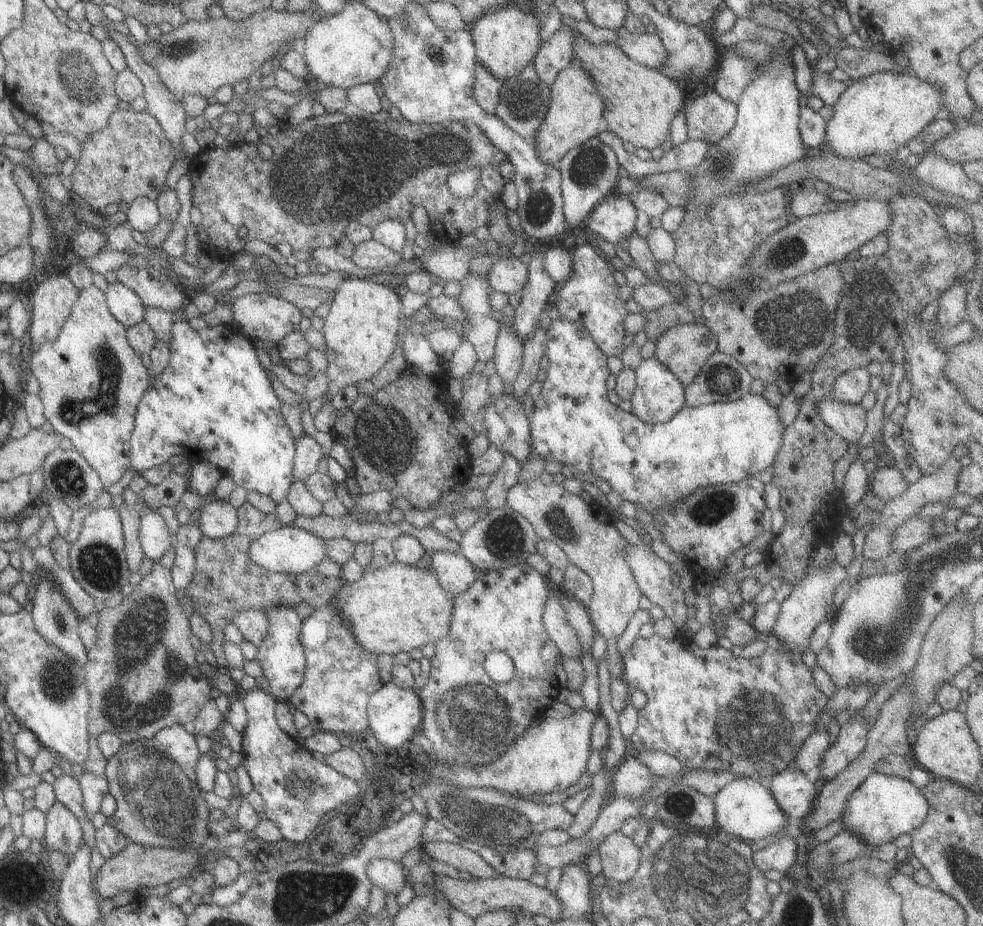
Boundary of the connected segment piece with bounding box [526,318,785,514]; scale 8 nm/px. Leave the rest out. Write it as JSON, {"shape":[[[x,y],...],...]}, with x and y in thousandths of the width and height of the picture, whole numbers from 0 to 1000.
{"shape":[[[566,344],[561,347],[554,356],[555,370],[553,376],[553,383],[558,390],[558,397],[554,404],[554,410],[551,413],[548,425],[541,432],[542,438],[540,445],[535,448],[537,451],[537,463],[539,467],[539,488],[540,491],[548,494],[551,498],[569,499],[569,501],[579,501],[584,510],[601,510],[603,514],[615,518],[621,525],[621,529],[625,529],[630,533],[633,540],[644,545],[650,544],[652,549],[663,555],[664,552],[671,552],[672,548],[685,549],[685,544],[692,541],[695,537],[699,537],[708,527],[719,525],[719,523],[738,523],[739,521],[752,521],[752,518],[760,515],[770,515],[771,510],[778,508],[780,503],[786,501],[788,491],[793,483],[796,467],[798,465],[797,458],[793,457],[790,442],[784,438],[774,427],[767,427],[760,424],[754,430],[737,434],[723,435],[702,440],[695,437],[679,456],[662,458],[654,456],[646,451],[642,445],[632,443],[628,437],[624,437],[617,433],[615,420],[615,408],[620,406],[619,397],[616,396],[616,384],[607,376],[603,366],[598,363],[597,357],[590,352],[589,349],[583,349],[578,346]]]}

